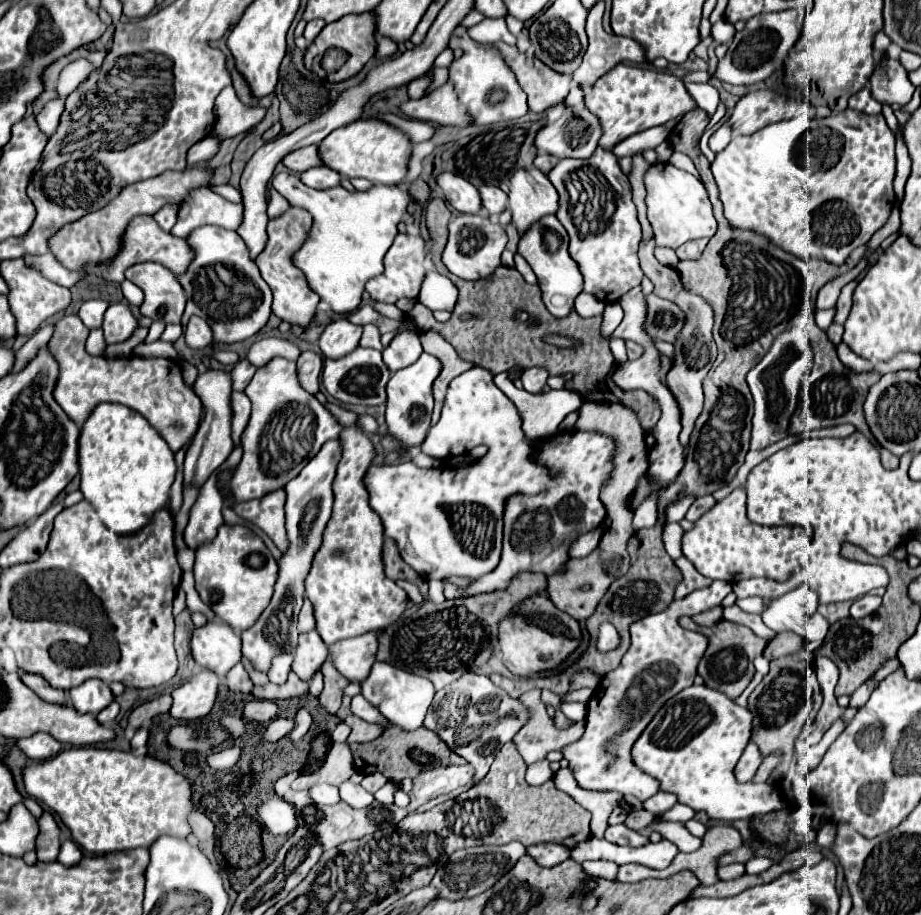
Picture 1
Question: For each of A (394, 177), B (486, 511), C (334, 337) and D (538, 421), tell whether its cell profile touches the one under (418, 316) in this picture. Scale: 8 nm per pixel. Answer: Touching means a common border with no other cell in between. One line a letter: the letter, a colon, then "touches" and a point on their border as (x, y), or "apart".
A: apart
B: touches (485, 368)
C: apart
D: touches (575, 392)

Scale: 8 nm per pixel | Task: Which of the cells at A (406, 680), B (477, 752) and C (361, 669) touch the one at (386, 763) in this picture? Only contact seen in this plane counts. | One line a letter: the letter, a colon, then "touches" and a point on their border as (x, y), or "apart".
A: touches (405, 729)
B: touches (444, 742)
C: apart

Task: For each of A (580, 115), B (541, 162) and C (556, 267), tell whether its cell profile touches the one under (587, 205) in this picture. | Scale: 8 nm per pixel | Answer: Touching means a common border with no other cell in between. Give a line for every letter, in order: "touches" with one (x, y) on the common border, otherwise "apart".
A: touches (579, 157)
B: touches (553, 167)
C: touches (568, 251)

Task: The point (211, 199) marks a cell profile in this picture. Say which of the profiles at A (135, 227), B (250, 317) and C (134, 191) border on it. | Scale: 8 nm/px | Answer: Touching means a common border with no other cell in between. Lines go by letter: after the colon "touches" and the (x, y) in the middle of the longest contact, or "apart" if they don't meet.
A: touches (176, 236)
B: touches (212, 225)
C: touches (191, 190)

